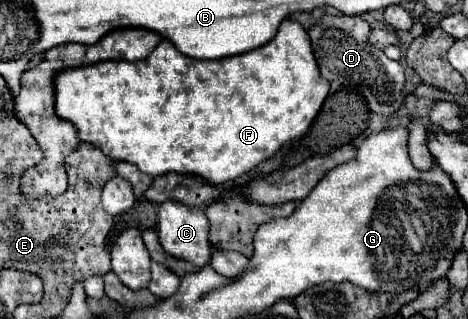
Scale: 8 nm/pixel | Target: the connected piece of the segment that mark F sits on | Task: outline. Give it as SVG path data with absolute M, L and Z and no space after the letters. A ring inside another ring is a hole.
M287 18L287 20L281 22L277 36L271 42L267 42L265 46L259 46L255 50L249 50L249 52L243 52L243 54L237 54L237 56L229 56L229 58L223 58L223 60L195 60L195 58L187 58L169 40L161 40L159 46L147 58L137 60L137 62L107 60L107 62L99 62L99 64L91 64L91 66L81 66L81 68L67 68L55 80L55 112L61 118L65 118L65 120L69 120L69 122L73 122L77 126L79 138L83 142L95 144L111 160L131 162L131 164L139 166L139 170L149 174L149 176L159 176L159 174L167 174L167 172L199 174L207 182L223 186L227 182L233 182L239 176L249 174L263 160L267 160L275 152L279 152L283 144L301 138L307 132L307 128L311 126L311 122L317 116L317 112L321 110L325 98L329 96L329 90L331 90L331 84L319 72L319 66L317 66L317 60L315 60L315 54L313 54L307 30L299 22L293 22L293 20Z

